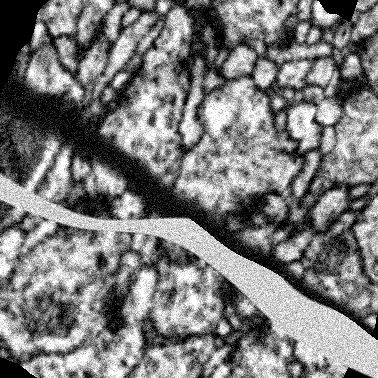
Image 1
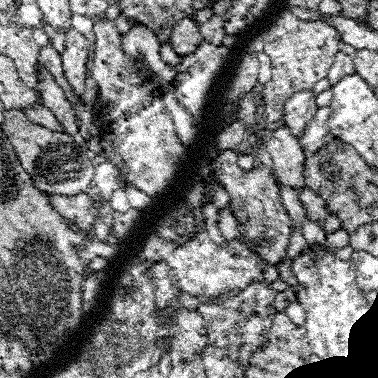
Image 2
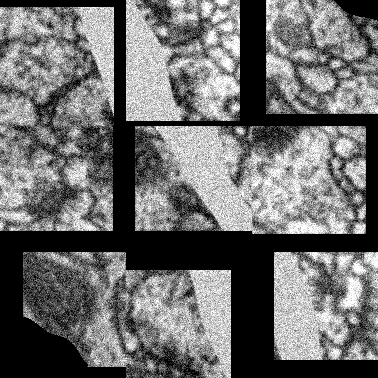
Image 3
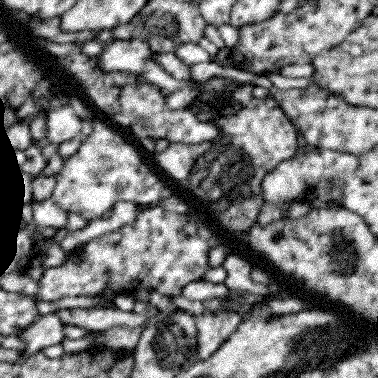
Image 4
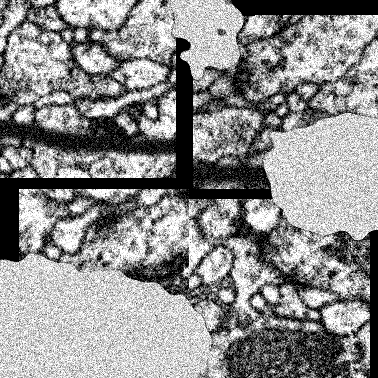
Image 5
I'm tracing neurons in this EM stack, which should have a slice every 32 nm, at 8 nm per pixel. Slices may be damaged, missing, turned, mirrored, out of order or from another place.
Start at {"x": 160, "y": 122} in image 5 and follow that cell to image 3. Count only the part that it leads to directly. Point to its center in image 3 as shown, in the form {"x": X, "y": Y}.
{"x": 193, "y": 79}

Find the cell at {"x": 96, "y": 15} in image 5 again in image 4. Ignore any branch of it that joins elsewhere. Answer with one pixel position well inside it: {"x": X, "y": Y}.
{"x": 111, "y": 2}

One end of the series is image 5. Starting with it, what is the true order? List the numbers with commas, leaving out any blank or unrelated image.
5, 2, 3, 1, 4

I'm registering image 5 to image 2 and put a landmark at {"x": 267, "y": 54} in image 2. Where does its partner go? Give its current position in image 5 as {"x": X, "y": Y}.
{"x": 39, "y": 98}

